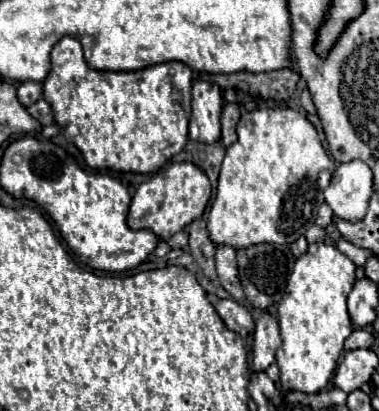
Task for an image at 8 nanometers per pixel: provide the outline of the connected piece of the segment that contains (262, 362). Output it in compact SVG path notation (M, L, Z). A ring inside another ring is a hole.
M263 313L255 323L255 343L253 343L253 361L251 369L265 371L275 361L275 351L281 345L279 323L271 313Z

